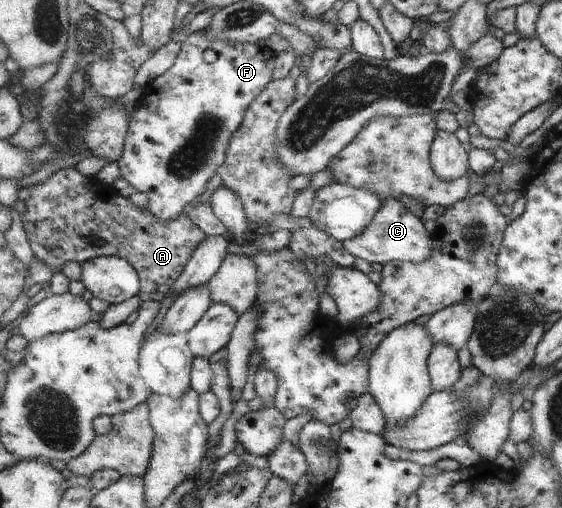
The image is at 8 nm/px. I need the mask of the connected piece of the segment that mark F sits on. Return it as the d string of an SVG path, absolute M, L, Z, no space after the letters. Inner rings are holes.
M203 29L185 38L174 64L160 78L173 80L169 96L151 92L131 114L124 153L117 162L127 182L147 194L147 208L157 219L176 219L207 190L209 180L226 163L227 149L246 112L273 82L275 56L271 47L211 40ZM209 48L216 50L214 62L205 60Z

